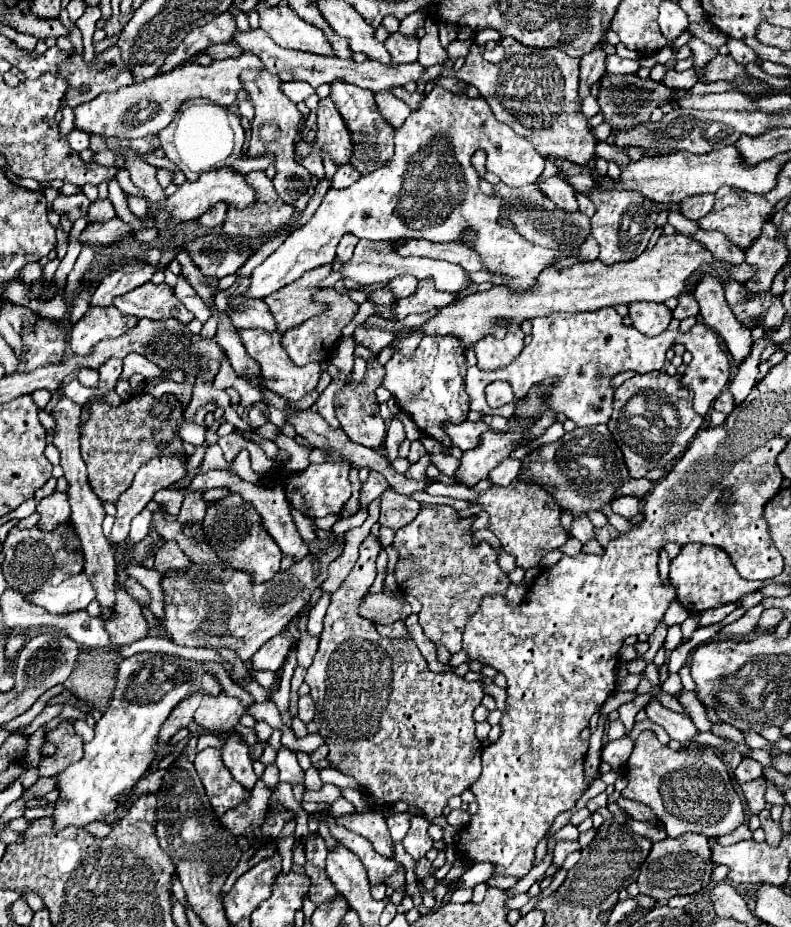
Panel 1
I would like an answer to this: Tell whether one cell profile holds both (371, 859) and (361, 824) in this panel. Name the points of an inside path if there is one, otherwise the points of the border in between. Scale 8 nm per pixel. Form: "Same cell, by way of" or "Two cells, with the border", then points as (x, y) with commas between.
Two cells, with the border (335, 818), (338, 824), (342, 824), (348, 830), (367, 838), (378, 854), (386, 856), (386, 858), (392, 857)

